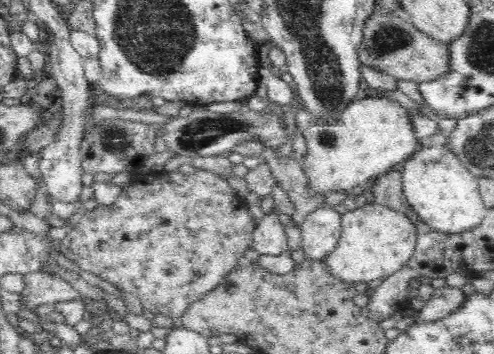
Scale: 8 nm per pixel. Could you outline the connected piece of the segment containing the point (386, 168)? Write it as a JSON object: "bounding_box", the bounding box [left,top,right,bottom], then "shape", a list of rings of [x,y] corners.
{"bounding_box":[290,94,420,194],"shape":[[[375,94],[356,100],[342,112],[334,126],[313,124],[311,116],[298,105],[297,97],[290,105],[297,106],[294,122],[307,144],[300,166],[310,179],[310,187],[324,194],[330,190],[346,191],[355,186],[369,185],[377,177],[398,169],[420,148],[408,109],[394,98]]]}

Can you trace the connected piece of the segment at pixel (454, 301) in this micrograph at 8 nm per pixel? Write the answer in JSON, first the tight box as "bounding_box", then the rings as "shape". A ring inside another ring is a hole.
{"bounding_box":[415,285,466,323],"shape":[[[448,285],[443,288],[436,288],[430,300],[419,311],[415,323],[432,322],[434,320],[440,320],[440,318],[446,318],[456,308],[460,308],[460,304],[464,300],[466,300],[466,296],[460,288],[452,288],[452,286]]]}

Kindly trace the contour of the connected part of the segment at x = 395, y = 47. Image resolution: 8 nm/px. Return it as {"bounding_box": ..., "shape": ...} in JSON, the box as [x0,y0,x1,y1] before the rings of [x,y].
{"bounding_box":[360,12,450,82],"shape":[[[375,12],[366,21],[363,28],[360,60],[366,66],[378,69],[396,79],[412,82],[430,82],[442,76],[450,62],[448,44],[430,38],[421,33],[400,12]]]}

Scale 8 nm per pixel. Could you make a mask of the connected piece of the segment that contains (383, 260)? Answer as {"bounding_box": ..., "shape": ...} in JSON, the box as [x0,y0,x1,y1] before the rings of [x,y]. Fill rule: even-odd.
{"bounding_box":[326,203,418,283],"shape":[[[361,203],[355,209],[349,210],[341,215],[341,238],[337,243],[334,253],[326,260],[333,276],[346,282],[368,283],[377,279],[386,279],[399,272],[414,255],[418,238],[416,223],[400,211],[390,207],[374,203]]]}

